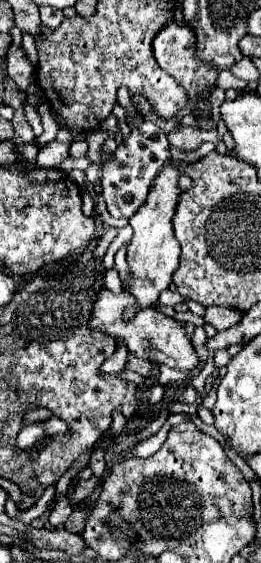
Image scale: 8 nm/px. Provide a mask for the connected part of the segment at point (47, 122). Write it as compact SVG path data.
M47 102L41 103L42 104L39 104L37 111L41 117L43 133L37 139L40 145L44 146L55 139L60 126L51 115L50 105Z

